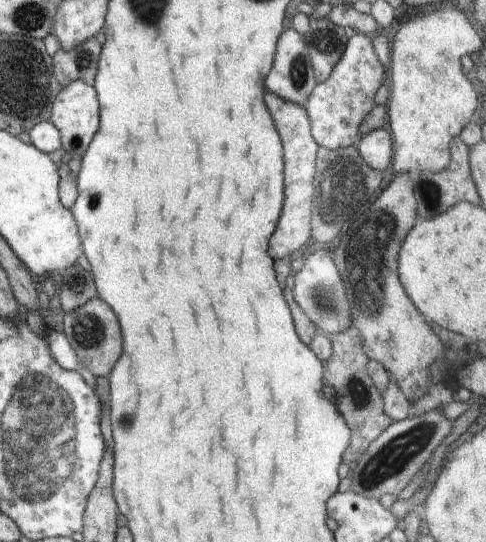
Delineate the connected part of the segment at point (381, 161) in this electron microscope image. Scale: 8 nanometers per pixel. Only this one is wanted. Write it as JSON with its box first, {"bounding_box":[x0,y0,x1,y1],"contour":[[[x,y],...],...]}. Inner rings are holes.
{"bounding_box":[357,127,393,173],"contour":[[[381,127],[362,136],[357,149],[365,163],[384,173],[390,170],[393,161],[393,143],[391,133]]]}

